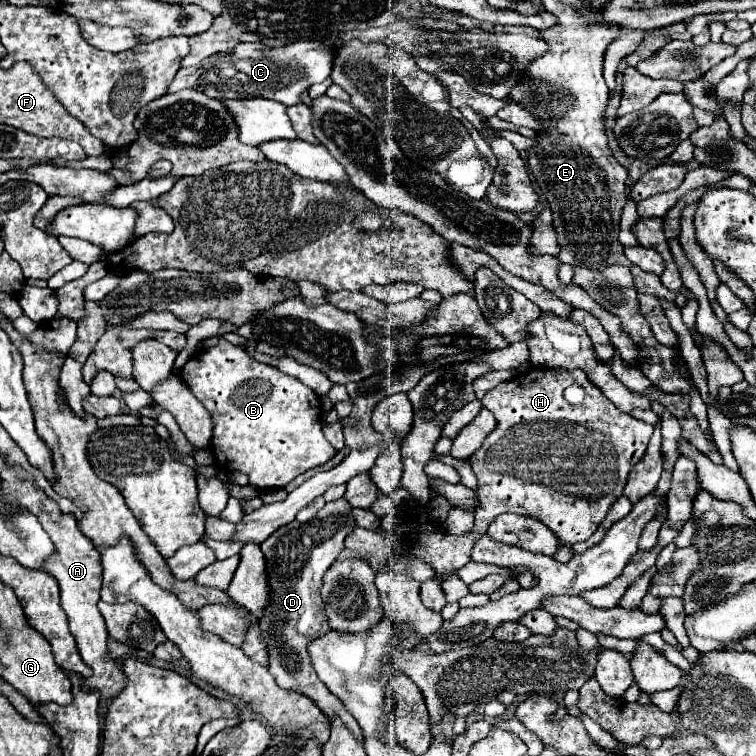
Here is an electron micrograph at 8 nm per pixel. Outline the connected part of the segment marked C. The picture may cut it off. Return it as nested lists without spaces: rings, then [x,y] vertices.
[[[297,41],[283,47],[267,47],[263,43],[239,43],[227,53],[217,53],[203,59],[195,67],[179,69],[167,93],[197,89],[213,99],[251,99],[267,97],[283,105],[295,105],[301,93],[311,85],[325,81],[331,75],[335,47],[329,41]]]

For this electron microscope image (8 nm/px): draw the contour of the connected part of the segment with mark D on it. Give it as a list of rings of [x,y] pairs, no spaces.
[[[345,497],[331,501],[325,507],[321,507],[313,517],[313,535],[311,535],[311,523],[293,521],[287,527],[275,531],[275,535],[271,535],[261,545],[267,561],[271,601],[267,605],[265,617],[259,619],[259,627],[263,641],[269,649],[269,673],[275,677],[277,685],[283,689],[299,691],[301,695],[309,697],[329,721],[341,717],[343,725],[355,735],[355,739],[363,741],[361,727],[345,711],[343,703],[339,703],[339,699],[335,699],[335,695],[331,695],[331,691],[327,691],[327,687],[319,681],[307,655],[307,643],[311,639],[317,639],[317,635],[321,635],[323,631],[331,629],[327,617],[323,615],[323,601],[319,599],[319,583],[327,567],[343,551],[345,537],[355,527],[355,517],[351,511],[353,509]]]

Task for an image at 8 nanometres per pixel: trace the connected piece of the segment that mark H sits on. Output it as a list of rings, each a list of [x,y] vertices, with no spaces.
[[[531,369],[525,373],[515,375],[511,383],[501,383],[499,387],[491,389],[483,399],[483,405],[497,417],[497,427],[489,433],[483,447],[475,451],[469,459],[473,473],[479,479],[479,507],[475,511],[475,531],[471,535],[451,537],[427,521],[417,517],[417,507],[399,507],[399,515],[407,523],[403,531],[411,529],[419,533],[419,543],[411,545],[411,553],[419,559],[425,559],[433,565],[435,573],[451,573],[471,561],[471,547],[475,543],[475,535],[483,535],[489,523],[499,513],[519,513],[533,519],[539,519],[547,525],[563,543],[579,543],[587,541],[597,527],[607,517],[609,507],[621,497],[629,471],[633,465],[643,457],[647,443],[653,435],[653,425],[633,419],[629,413],[611,407],[603,393],[589,383],[585,371],[571,369],[571,371],[543,371]]]

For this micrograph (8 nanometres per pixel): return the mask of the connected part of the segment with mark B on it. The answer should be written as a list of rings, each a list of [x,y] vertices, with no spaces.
[[[219,339],[217,347],[191,357],[183,365],[181,377],[211,415],[211,451],[221,471],[241,471],[249,477],[249,485],[257,489],[279,489],[291,483],[299,473],[323,465],[335,455],[335,449],[321,431],[321,401],[315,391],[303,385],[299,379],[281,373],[277,367],[253,359],[241,347]]]

